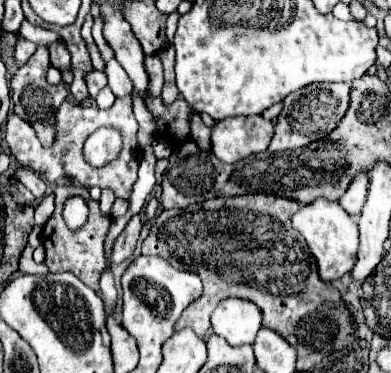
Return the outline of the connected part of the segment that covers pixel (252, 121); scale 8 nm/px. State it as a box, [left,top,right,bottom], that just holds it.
[213,115,275,163]

